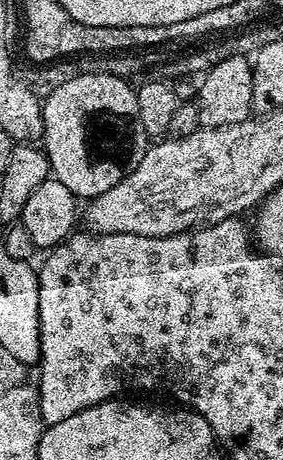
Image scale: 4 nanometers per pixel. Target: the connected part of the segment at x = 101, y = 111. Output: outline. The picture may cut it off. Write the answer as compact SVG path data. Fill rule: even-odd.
M92 74L92 75L76 75L72 80L65 81L60 88L56 89L50 95L44 98L42 104L42 115L44 116L44 132L41 141L44 143L44 149L48 160L50 161L50 173L56 180L60 180L60 184L64 184L64 188L68 188L68 192L72 192L75 198L79 200L89 200L100 196L104 192L108 192L108 188L116 188L116 184L120 184L120 180L124 180L124 176L128 176L140 164L140 160L144 160L148 149L148 135L144 130L143 121L140 120L140 112L137 110L137 96L135 87L130 87L131 83L127 79L120 78L110 74Z

